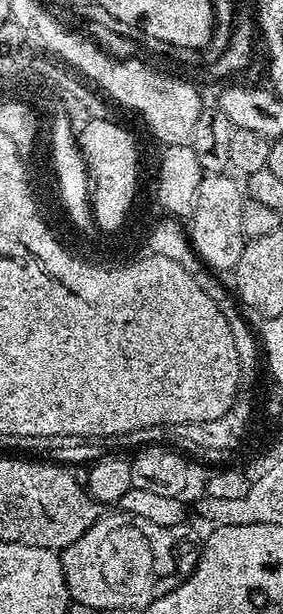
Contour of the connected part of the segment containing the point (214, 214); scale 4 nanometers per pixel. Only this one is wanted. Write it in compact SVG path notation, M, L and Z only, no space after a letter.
M229 172L206 173L202 178L194 213L188 218L190 241L197 251L199 259L215 271L233 271L236 263L240 263L240 251L244 251L248 240L244 231L244 207L247 198L244 189L230 178Z

